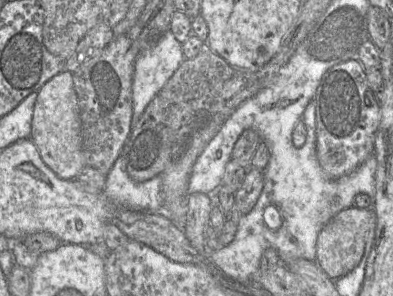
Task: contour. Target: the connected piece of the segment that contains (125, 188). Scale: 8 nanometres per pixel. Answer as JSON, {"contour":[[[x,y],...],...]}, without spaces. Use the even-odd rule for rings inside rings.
{"contour":[[[122,153],[106,176],[104,194],[122,209],[160,213],[163,204],[161,175],[145,182],[133,181]]]}

